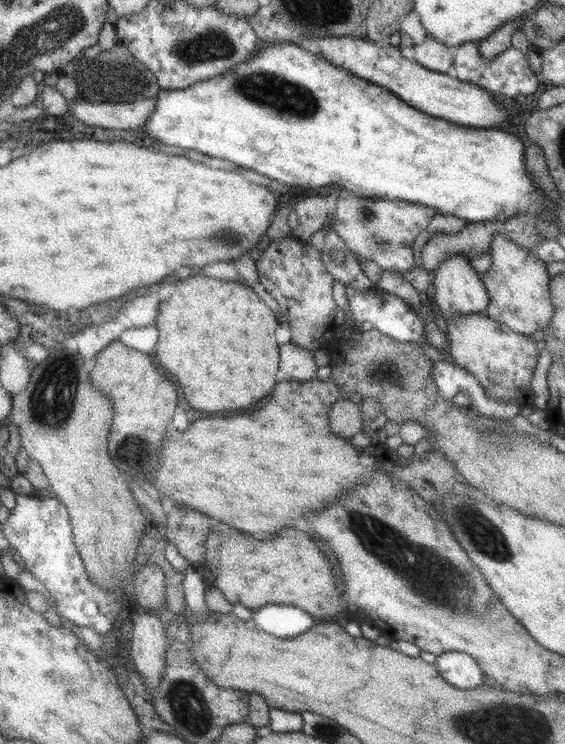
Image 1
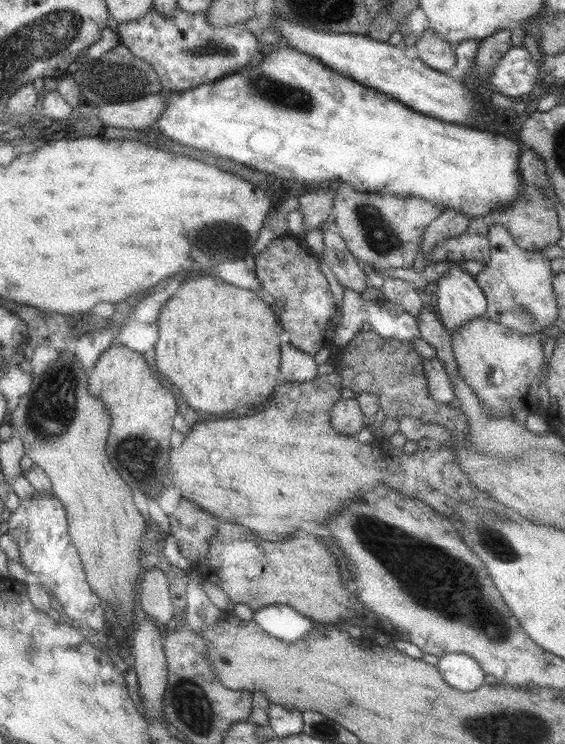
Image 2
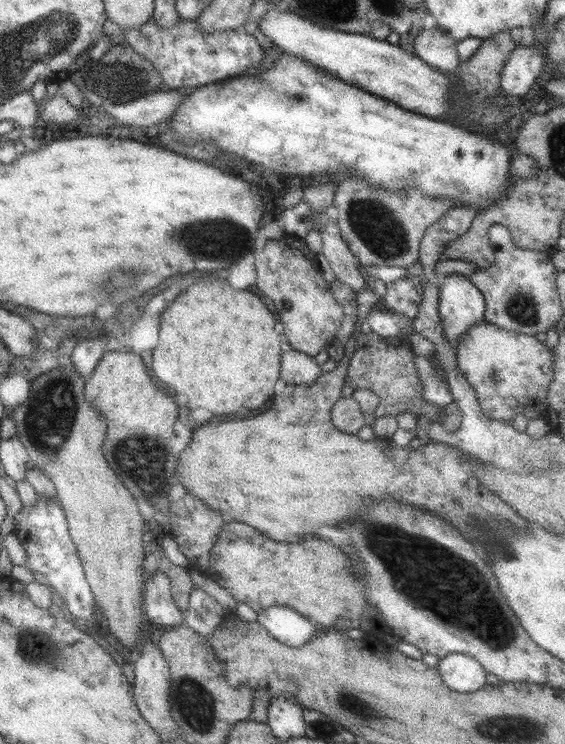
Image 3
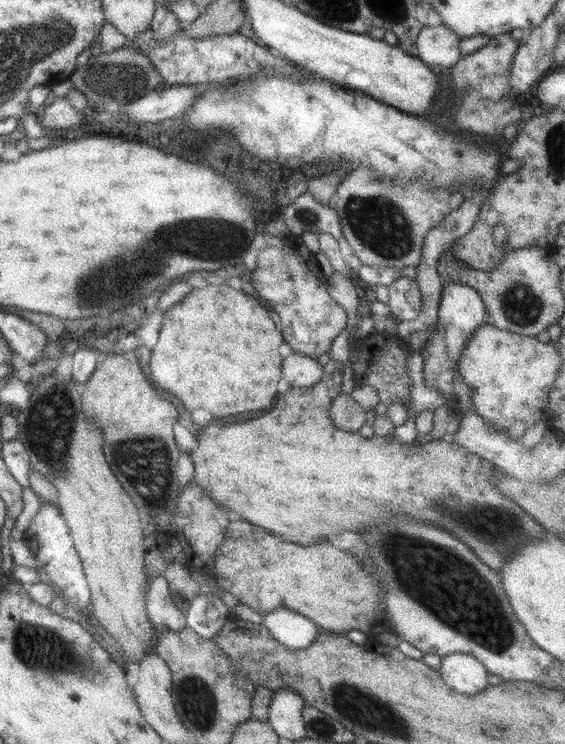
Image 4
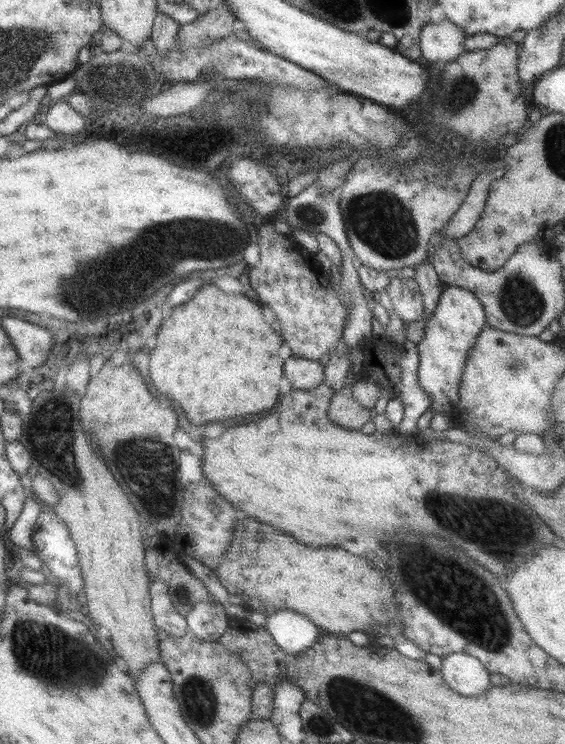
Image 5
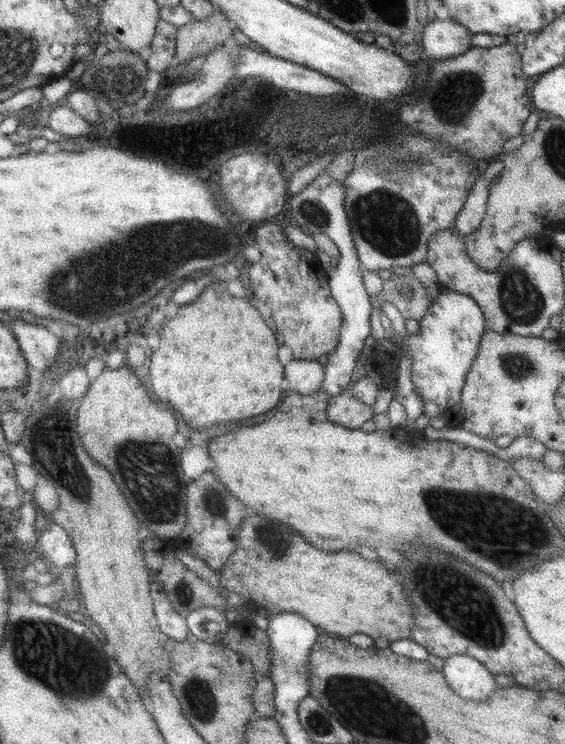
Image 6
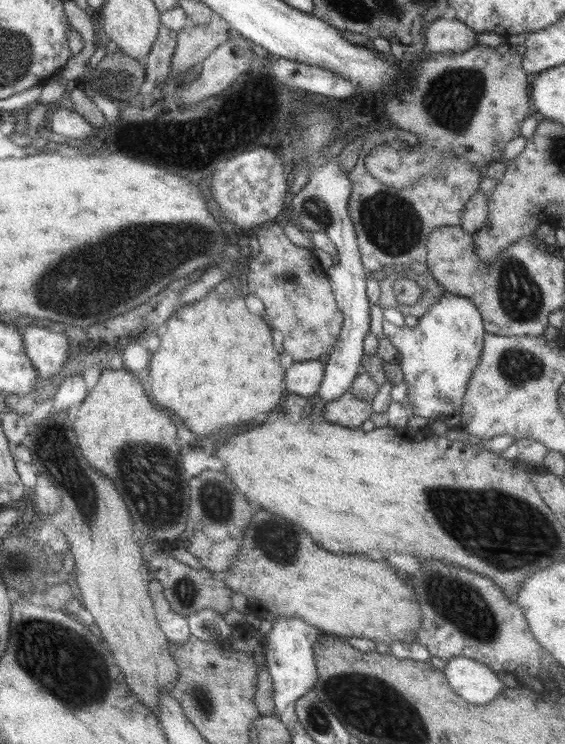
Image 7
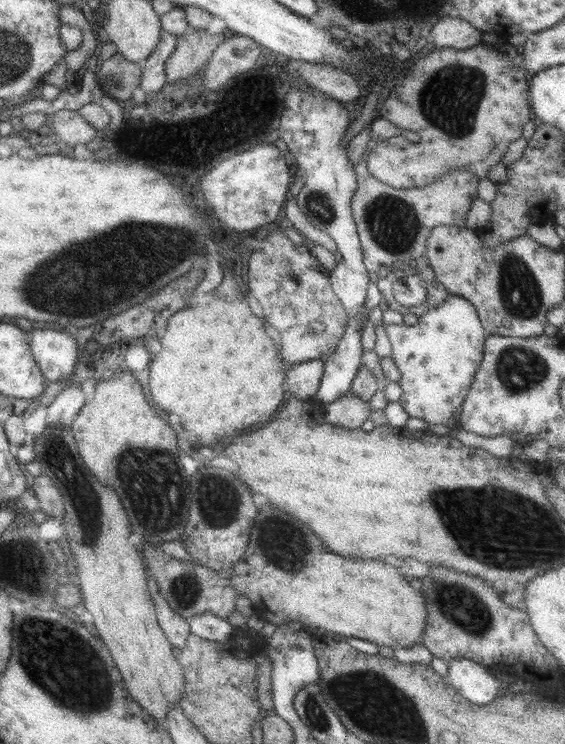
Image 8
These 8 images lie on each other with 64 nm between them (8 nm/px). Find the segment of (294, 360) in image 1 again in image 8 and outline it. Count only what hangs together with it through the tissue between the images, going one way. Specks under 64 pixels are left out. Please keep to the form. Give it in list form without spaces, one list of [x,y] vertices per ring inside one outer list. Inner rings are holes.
[[[311,359],[290,366],[284,375],[286,389],[303,401],[316,398],[323,369],[324,363],[320,359]]]

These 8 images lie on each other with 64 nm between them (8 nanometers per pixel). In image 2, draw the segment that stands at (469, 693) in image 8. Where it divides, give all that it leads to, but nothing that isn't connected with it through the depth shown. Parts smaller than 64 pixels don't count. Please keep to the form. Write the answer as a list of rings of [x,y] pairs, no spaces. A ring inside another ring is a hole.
[[[449,653],[438,658],[436,667],[441,673],[442,680],[451,688],[460,692],[470,692],[479,689],[484,684],[481,666],[467,654]]]

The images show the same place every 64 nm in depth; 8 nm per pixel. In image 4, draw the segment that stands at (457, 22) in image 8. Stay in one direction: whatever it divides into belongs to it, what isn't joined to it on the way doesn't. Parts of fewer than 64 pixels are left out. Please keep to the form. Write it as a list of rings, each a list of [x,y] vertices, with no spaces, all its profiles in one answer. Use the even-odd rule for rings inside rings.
[[[445,24],[423,26],[416,38],[419,58],[431,66],[451,68],[459,60],[459,36],[455,36]]]

